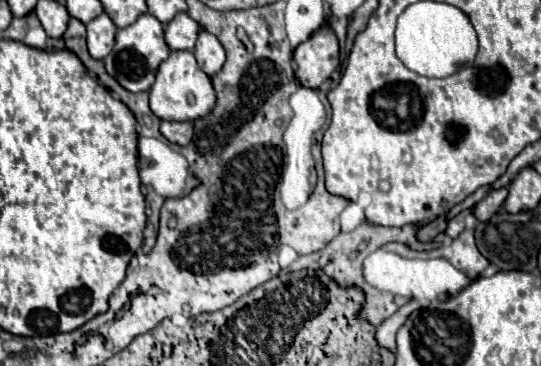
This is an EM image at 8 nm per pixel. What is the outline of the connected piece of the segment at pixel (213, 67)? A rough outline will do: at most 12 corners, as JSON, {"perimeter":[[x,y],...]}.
{"perimeter":[[202,30],[194,56],[214,76],[226,62],[220,40]]}

